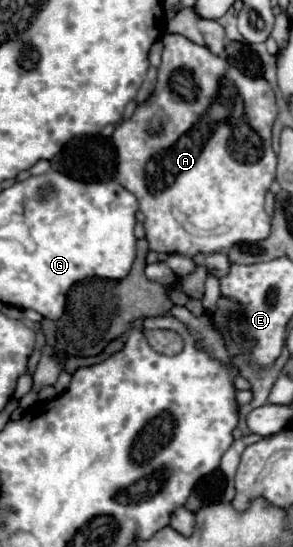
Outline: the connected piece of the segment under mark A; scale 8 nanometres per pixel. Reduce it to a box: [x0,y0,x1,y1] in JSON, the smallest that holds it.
[113,35,277,257]

